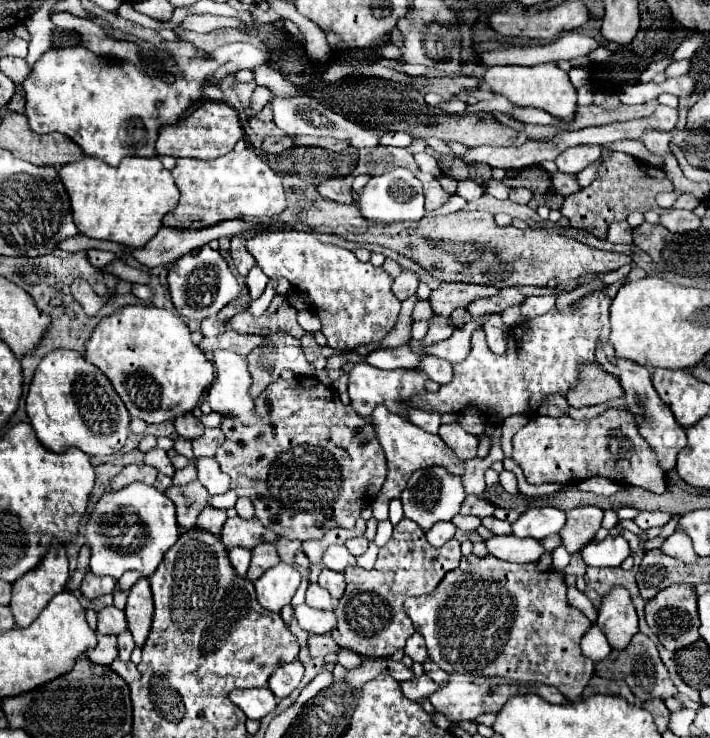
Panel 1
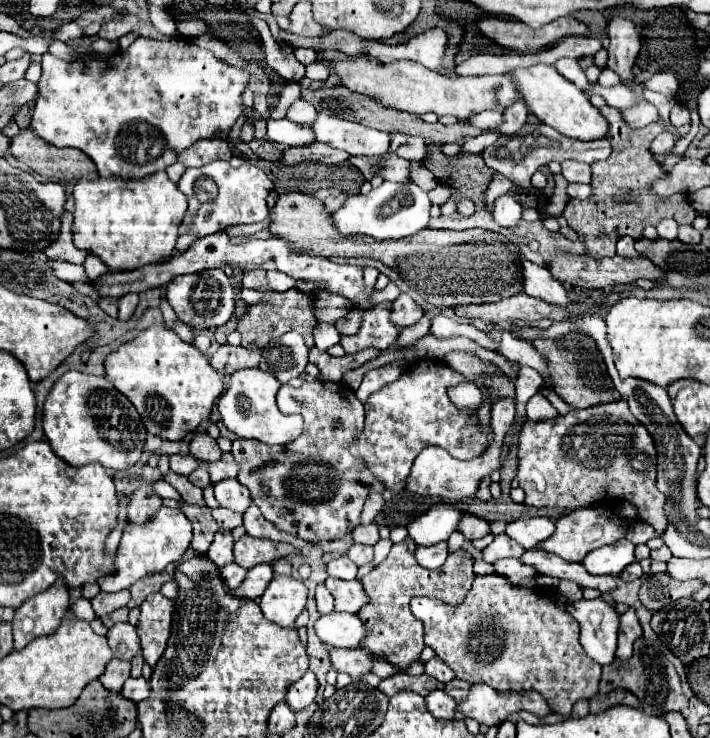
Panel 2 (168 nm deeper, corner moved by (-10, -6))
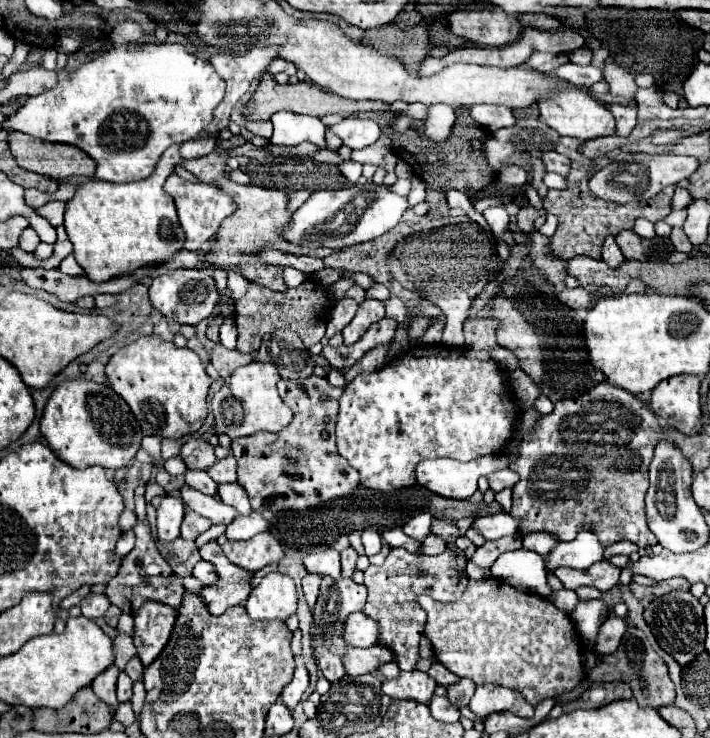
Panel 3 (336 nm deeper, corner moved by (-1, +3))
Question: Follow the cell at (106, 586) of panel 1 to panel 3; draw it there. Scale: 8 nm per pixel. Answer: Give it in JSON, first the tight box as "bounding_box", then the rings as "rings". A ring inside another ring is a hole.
{"bounding_box":[81,594,111,620],"rings":[[[89,594],[85,596],[85,600],[81,600],[81,612],[85,618],[91,618],[91,620],[101,618],[109,606],[111,602],[109,598],[105,598],[105,594]]]}

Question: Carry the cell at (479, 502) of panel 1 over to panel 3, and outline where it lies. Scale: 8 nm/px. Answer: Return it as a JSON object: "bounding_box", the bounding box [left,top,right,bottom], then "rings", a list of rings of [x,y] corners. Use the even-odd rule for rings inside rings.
{"bounding_box":[431,520,459,544],"rings":[[[433,520],[431,522],[431,534],[439,536],[445,544],[453,544],[459,538],[459,528],[455,522],[445,522],[445,520]]]}

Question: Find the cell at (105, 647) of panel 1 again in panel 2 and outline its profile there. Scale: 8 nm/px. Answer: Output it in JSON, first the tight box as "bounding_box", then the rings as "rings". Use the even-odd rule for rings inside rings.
{"bounding_box":[100,657,130,691],"rings":[[[114,657],[106,665],[106,671],[100,675],[100,683],[110,691],[120,691],[126,677],[130,677],[130,661],[122,661]]]}

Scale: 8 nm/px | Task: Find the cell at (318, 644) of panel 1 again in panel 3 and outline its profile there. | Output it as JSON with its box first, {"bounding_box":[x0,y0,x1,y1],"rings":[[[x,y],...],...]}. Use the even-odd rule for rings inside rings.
{"bounding_box":[345,646,395,676],"rings":[[[349,646],[345,654],[345,670],[349,676],[361,676],[375,672],[381,664],[393,662],[395,656],[387,646],[373,646],[373,648],[355,648]]]}

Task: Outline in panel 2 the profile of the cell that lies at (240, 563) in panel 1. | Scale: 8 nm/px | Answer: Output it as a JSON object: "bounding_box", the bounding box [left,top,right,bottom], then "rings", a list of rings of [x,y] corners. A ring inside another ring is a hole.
{"bounding_box":[222,563,248,589],"rings":[[[228,563],[222,567],[222,577],[226,577],[226,585],[230,585],[230,589],[236,589],[244,581],[246,573],[248,573],[248,569],[244,569],[236,563]]]}

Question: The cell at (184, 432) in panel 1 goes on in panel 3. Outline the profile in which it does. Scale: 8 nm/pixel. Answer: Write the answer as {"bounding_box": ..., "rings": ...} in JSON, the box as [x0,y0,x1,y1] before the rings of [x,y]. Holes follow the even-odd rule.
{"bounding_box":[179,438,217,470],"rings":[[[201,438],[185,442],[179,456],[183,458],[183,462],[189,470],[207,470],[217,462],[217,458],[213,454],[213,446]]]}

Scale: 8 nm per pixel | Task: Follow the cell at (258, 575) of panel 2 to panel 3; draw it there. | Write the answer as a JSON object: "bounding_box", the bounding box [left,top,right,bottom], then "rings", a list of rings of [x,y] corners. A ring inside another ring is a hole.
{"bounding_box":[199,580,251,616],"rings":[[[217,580],[213,586],[207,586],[199,592],[201,600],[205,602],[207,610],[213,616],[219,616],[231,606],[239,606],[247,600],[251,592],[251,584],[229,584],[223,580]]]}

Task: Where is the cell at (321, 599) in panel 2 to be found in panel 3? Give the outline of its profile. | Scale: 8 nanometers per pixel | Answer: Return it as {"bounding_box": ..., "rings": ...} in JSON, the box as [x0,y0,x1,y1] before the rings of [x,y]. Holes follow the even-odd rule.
{"bounding_box":[301,574,321,608],"rings":[[[307,574],[301,582],[303,586],[303,594],[305,594],[305,600],[309,604],[309,608],[313,608],[315,600],[317,600],[317,592],[319,592],[319,584],[321,584],[321,576],[319,574]]]}

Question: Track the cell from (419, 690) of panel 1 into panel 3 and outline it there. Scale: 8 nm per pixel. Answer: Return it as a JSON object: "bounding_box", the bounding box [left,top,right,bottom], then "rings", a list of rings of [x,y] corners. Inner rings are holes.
{"bounding_box":[429,696,461,722],"rings":[[[433,696],[429,708],[431,708],[431,716],[441,722],[457,722],[461,718],[459,710],[453,708],[453,704],[449,704],[449,700],[443,696]]]}

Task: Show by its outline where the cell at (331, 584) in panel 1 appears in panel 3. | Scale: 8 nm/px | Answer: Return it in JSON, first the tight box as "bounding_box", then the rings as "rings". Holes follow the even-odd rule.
{"bounding_box":[313,576,367,695],"rings":[[[323,576],[319,598],[317,598],[317,604],[313,610],[313,642],[315,642],[313,652],[317,658],[317,666],[321,668],[321,672],[325,676],[325,678],[320,677],[316,683],[316,691],[321,695],[330,689],[330,682],[341,680],[345,676],[345,668],[343,668],[343,656],[345,656],[345,648],[347,648],[347,642],[343,638],[345,620],[349,614],[361,612],[365,602],[367,602],[367,588],[365,586],[355,584],[351,578],[349,580],[345,580],[345,578],[333,580],[329,576]]]}

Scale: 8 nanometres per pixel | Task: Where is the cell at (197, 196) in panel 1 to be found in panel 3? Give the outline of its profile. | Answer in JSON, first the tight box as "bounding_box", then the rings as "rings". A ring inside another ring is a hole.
{"bounding_box":[163,174,235,250],"rings":[[[171,174],[165,180],[163,190],[175,200],[179,222],[187,234],[187,240],[185,240],[187,250],[199,250],[211,236],[215,236],[215,232],[219,230],[219,224],[235,212],[235,204],[229,200],[229,196],[225,196],[225,192],[221,192],[221,188],[215,188],[203,182],[193,184],[179,178],[177,174]]]}

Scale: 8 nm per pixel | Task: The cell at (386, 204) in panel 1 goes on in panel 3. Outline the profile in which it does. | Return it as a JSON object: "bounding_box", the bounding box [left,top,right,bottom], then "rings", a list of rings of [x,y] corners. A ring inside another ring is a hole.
{"bounding_box":[281,182,409,250],"rings":[[[367,182],[345,190],[319,190],[313,192],[309,200],[293,212],[291,222],[281,230],[281,236],[299,246],[313,242],[313,248],[323,246],[331,250],[343,250],[385,234],[401,220],[405,210],[409,210],[407,198],[391,192],[383,184],[377,186]]]}

